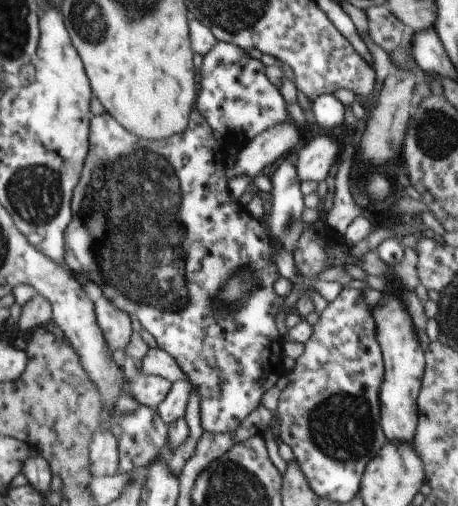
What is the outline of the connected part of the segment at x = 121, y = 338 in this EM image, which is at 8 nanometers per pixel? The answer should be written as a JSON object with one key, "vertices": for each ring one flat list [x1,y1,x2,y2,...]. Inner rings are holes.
{"vertices":[[101,296,95,305,97,319,105,334,107,344,119,355,130,342,133,316,127,310,114,306,114,303,104,296]]}

